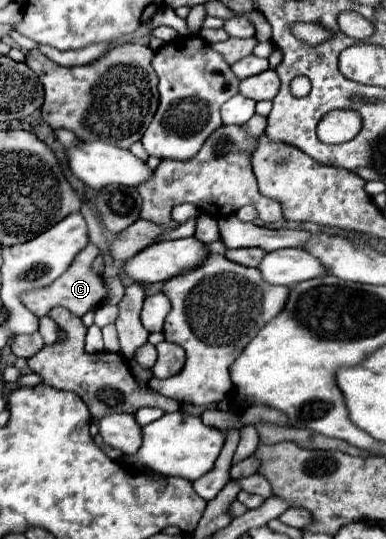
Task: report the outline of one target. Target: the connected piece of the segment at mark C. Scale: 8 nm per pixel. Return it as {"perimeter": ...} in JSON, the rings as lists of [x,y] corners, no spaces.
{"perimeter":[[[89,244],[85,250],[81,250],[81,254],[77,254],[77,258],[73,260],[71,268],[61,276],[57,278],[53,284],[49,286],[43,286],[43,288],[35,288],[35,290],[27,290],[23,292],[19,298],[21,302],[39,318],[47,316],[47,312],[53,308],[53,306],[65,306],[69,308],[73,314],[77,316],[85,316],[89,310],[97,308],[97,306],[103,306],[105,298],[107,298],[107,286],[101,278],[101,274],[93,272],[93,260],[99,256],[99,248],[95,244]]]}

